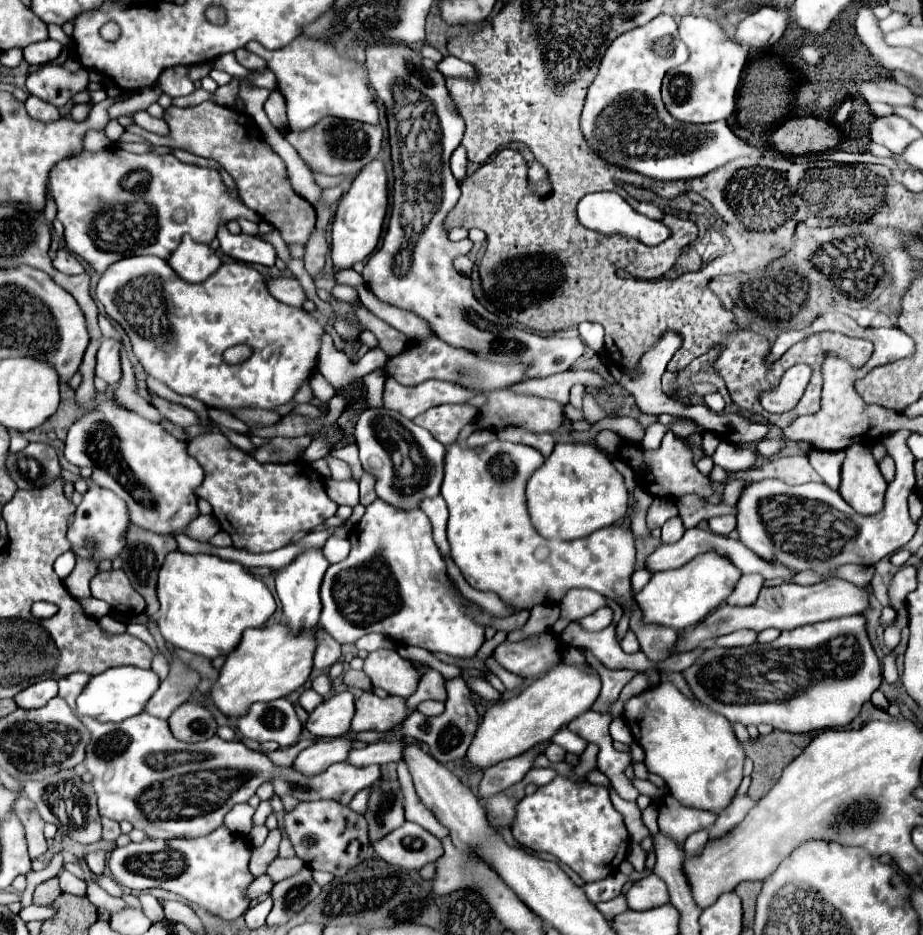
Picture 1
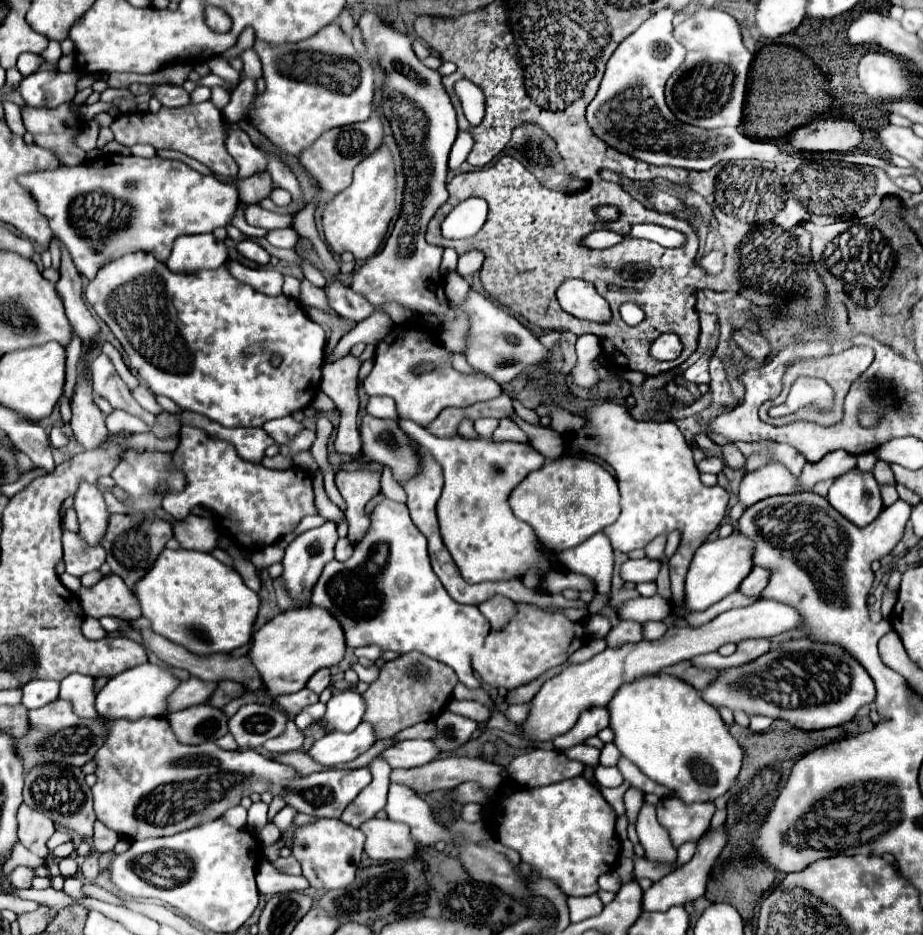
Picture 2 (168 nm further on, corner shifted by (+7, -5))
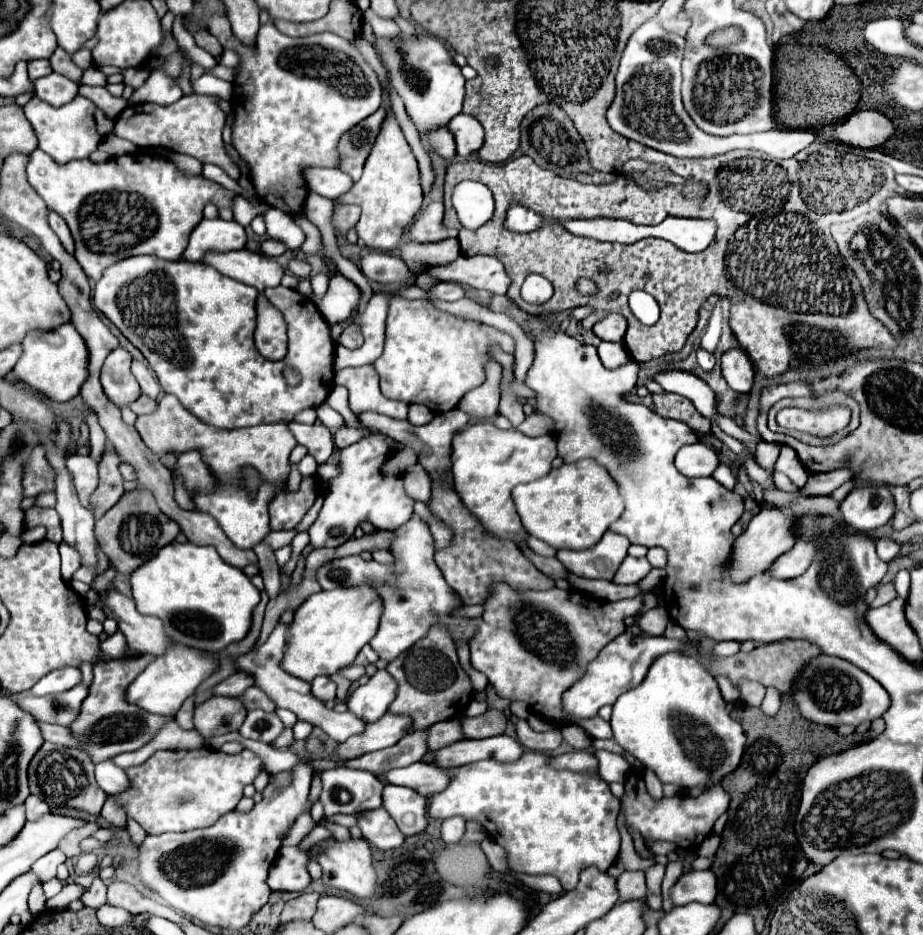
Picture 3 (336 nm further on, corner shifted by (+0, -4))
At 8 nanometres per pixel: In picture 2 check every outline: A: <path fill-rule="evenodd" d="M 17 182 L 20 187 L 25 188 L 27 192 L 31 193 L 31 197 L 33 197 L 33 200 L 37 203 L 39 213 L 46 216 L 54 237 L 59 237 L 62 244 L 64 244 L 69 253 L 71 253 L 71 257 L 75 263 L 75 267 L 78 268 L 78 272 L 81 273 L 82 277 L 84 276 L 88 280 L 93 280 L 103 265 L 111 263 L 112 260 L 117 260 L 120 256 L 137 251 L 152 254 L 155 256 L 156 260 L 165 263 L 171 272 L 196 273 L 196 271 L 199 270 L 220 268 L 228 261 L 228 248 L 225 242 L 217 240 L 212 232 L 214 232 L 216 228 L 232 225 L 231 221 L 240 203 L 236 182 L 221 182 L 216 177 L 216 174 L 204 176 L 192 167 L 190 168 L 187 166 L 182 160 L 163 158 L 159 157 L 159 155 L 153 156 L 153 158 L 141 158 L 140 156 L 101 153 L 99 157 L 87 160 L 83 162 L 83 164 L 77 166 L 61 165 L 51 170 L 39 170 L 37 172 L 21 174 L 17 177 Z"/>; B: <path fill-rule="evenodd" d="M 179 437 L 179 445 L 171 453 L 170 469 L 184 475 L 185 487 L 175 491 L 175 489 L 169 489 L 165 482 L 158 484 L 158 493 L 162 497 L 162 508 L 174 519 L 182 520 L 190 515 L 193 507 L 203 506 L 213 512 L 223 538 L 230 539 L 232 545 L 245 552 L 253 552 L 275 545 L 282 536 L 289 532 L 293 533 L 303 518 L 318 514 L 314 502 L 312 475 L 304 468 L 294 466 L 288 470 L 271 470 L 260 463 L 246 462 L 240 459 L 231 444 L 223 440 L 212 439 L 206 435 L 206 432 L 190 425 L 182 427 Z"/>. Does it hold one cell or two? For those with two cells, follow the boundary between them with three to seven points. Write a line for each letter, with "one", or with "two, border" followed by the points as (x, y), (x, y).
A: two, border (211, 233), (206, 231), (180, 235), (173, 242), (165, 262)
B: one

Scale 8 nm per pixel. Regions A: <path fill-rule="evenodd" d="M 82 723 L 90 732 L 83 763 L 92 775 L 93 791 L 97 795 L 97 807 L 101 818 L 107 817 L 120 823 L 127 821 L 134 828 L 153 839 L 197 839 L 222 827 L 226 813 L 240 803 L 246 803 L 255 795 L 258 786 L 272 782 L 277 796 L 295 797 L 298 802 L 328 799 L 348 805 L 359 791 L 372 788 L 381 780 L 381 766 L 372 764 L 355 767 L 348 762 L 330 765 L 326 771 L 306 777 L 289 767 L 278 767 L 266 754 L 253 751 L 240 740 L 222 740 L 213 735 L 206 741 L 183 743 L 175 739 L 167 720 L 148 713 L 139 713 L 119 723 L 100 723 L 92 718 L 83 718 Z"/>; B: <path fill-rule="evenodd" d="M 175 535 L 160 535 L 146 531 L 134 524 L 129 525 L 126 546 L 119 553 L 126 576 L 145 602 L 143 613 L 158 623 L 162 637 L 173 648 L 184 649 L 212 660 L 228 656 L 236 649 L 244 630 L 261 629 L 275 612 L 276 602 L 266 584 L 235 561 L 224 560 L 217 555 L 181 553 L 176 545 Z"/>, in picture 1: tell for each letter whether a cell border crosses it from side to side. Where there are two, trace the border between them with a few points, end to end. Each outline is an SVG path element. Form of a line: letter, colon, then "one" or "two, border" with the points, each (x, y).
A: one
B: two, border (177, 550), (170, 552), (159, 568), (156, 581), (156, 596), (159, 608), (152, 619)

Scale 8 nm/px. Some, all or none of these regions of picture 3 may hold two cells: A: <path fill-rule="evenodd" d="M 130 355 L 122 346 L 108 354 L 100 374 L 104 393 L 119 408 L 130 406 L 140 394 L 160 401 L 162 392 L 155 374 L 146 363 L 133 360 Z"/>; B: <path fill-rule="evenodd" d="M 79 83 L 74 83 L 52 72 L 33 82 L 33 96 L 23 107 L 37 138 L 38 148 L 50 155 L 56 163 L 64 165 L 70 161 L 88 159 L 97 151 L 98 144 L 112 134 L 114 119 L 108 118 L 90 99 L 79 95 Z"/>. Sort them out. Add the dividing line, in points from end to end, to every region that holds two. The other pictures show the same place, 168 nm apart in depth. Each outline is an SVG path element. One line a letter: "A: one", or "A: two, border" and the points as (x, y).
A: two, border (133, 360), (130, 370), (141, 393)
B: two, border (78, 95), (68, 102), (57, 106), (41, 100), (35, 95), (33, 96)

